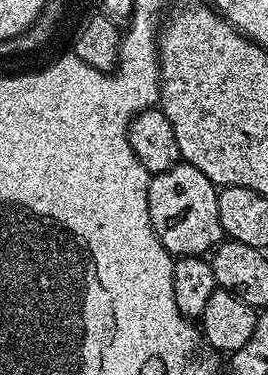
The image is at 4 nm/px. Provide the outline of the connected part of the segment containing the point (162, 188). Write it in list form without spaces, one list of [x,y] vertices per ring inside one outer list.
[[[178,163],[166,171],[155,174],[148,182],[148,210],[150,211],[150,223],[169,253],[176,257],[204,257],[211,254],[212,250],[225,240],[226,234],[220,216],[218,215],[218,189],[212,184],[198,167],[187,163]]]

